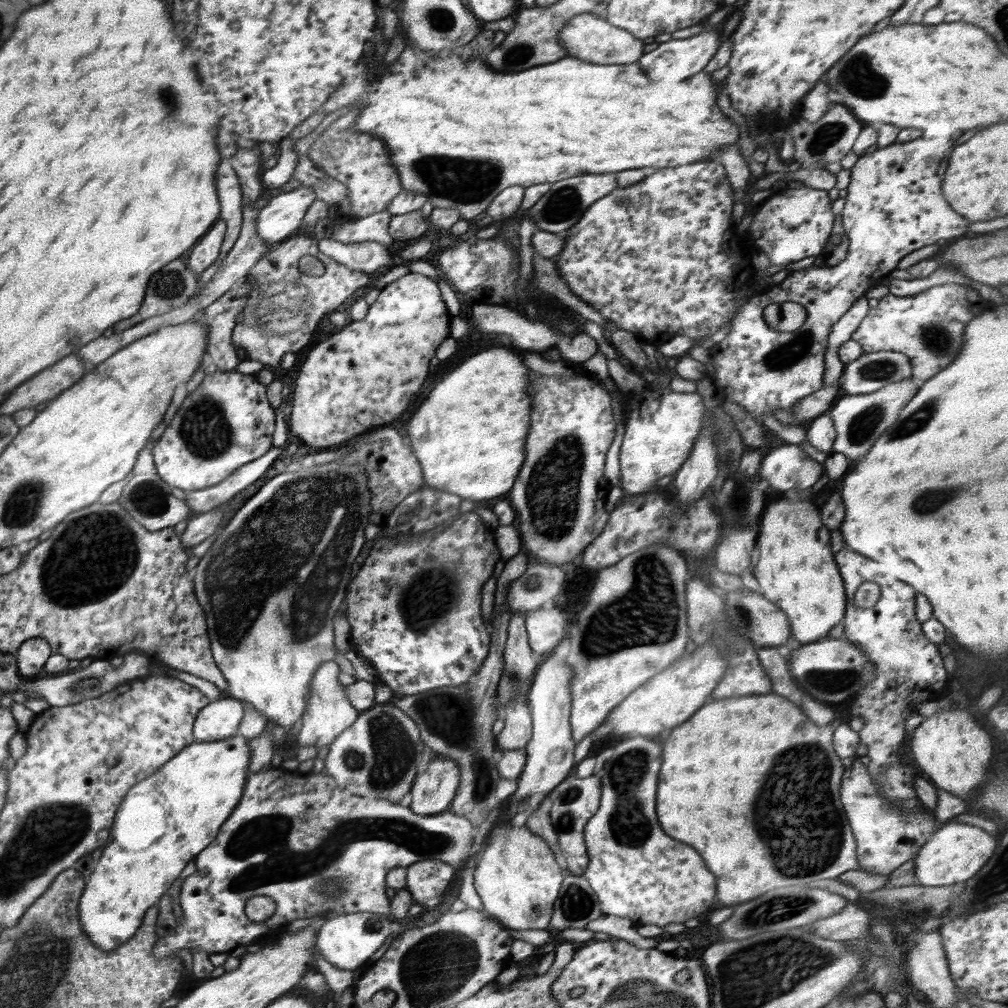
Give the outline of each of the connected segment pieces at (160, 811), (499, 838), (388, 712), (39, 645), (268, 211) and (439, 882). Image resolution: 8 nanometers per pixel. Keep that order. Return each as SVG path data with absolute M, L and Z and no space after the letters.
M240 734L220 741L195 741L129 790L126 806L117 810L114 838L106 844L78 902L82 930L94 946L110 952L136 936L148 911L182 868L216 838L220 824L240 802L248 765L250 746Z
M500 824L490 831L488 847L474 869L474 886L484 912L507 929L550 931L559 890L565 873L550 846L526 826Z
M392 702L375 704L374 707L362 711L352 726L342 731L330 743L328 755L324 759L323 772L330 775L335 783L349 794L400 803L412 788L414 778L416 778L416 768L422 762L425 749L420 730L408 715L396 708Z
M30 638L15 654L20 676L38 676L38 672L44 668L44 662L48 661L53 653L53 648L48 646L45 638Z
M308 186L274 196L258 211L255 221L258 238L264 244L271 245L295 235L303 224L304 214L315 199L314 190Z
M438 860L415 862L407 867L406 887L410 891L413 901L424 905L430 904L432 900L440 900L444 891L454 886L454 868L452 865Z

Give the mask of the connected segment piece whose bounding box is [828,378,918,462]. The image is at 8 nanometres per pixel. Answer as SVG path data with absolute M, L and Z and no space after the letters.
M906 378L870 394L846 394L835 401L832 409L828 410L837 435L832 453L840 452L846 455L850 462L857 462L860 456L864 457L872 449L874 442L893 425L900 411L914 398L918 391L914 383L914 378Z

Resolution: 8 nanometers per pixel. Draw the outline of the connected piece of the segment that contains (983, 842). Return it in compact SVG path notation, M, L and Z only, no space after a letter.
M944 824L920 847L914 857L916 884L920 886L950 886L964 883L982 868L996 849L998 838L970 824Z

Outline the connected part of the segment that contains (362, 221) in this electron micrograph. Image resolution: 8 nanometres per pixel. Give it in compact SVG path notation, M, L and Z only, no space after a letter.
M384 211L352 220L350 223L337 226L332 233L332 239L344 243L376 241L389 247L394 242L394 238L388 232L391 217L392 214Z

